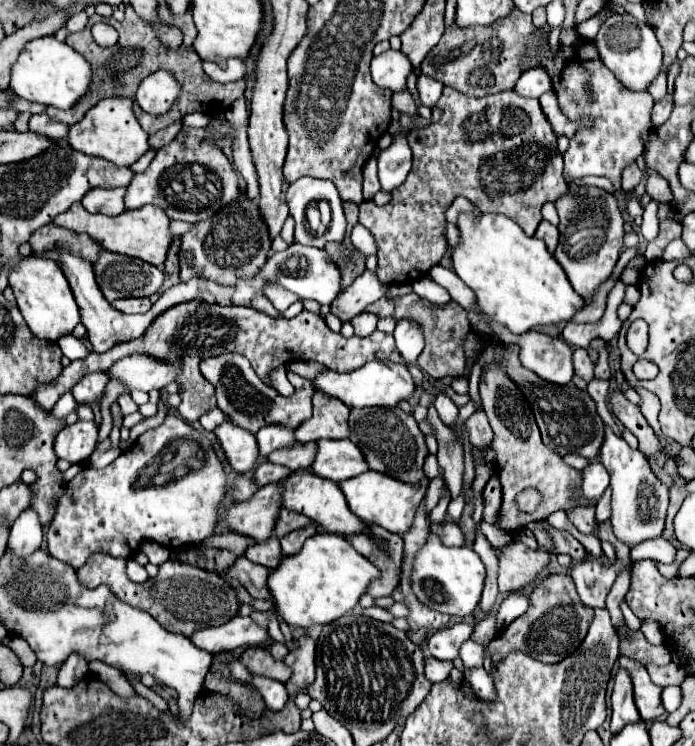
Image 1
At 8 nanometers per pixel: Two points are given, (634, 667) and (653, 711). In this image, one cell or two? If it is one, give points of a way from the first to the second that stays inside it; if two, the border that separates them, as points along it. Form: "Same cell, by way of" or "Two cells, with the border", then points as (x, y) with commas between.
Same cell, by way of (642, 689)

